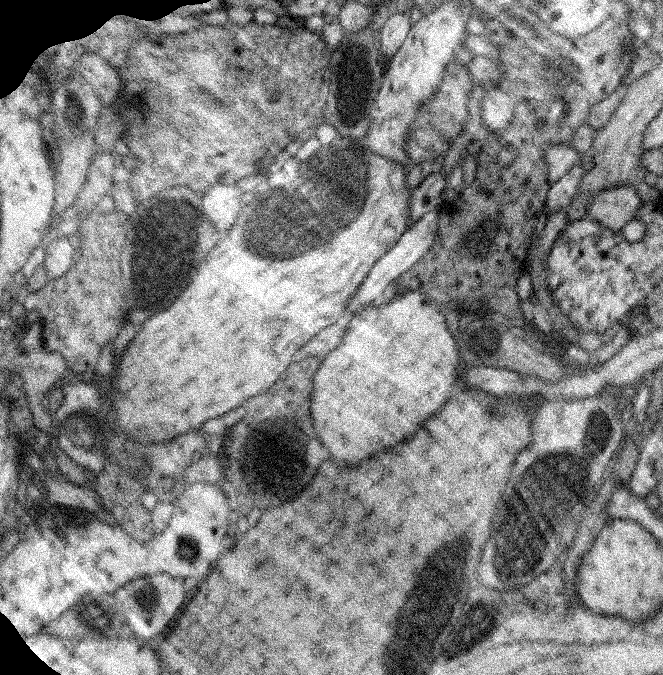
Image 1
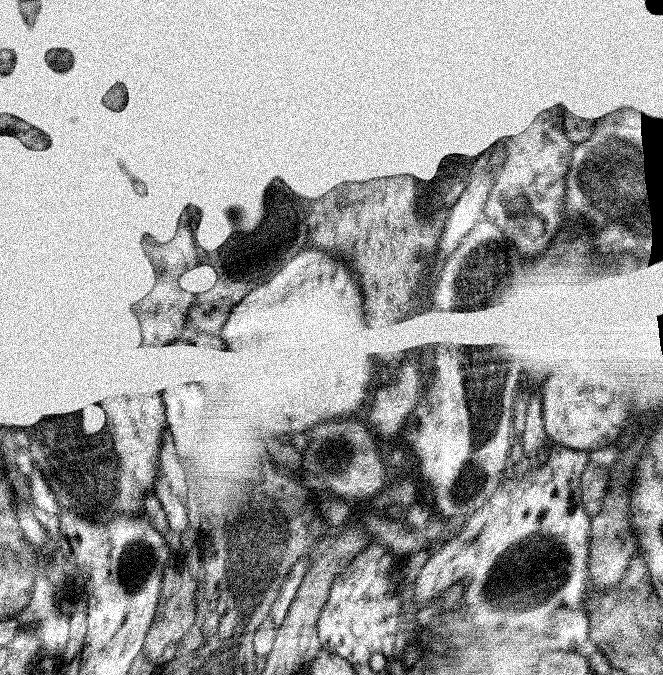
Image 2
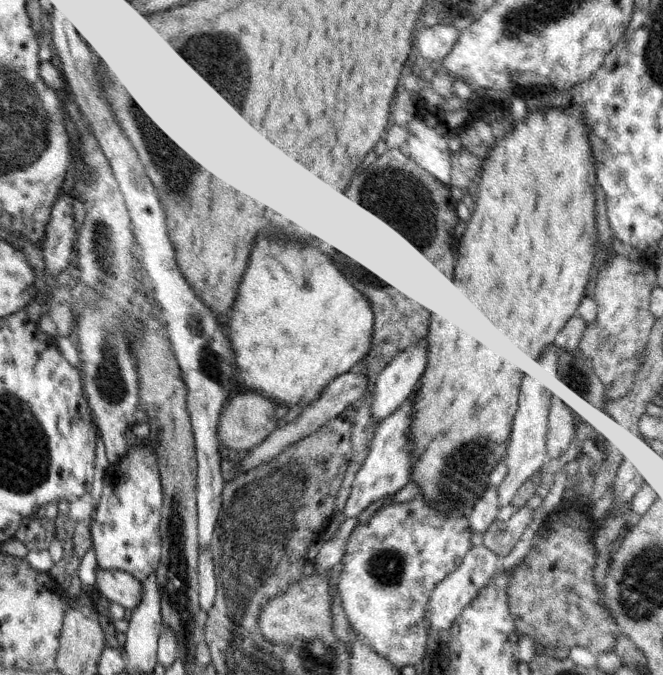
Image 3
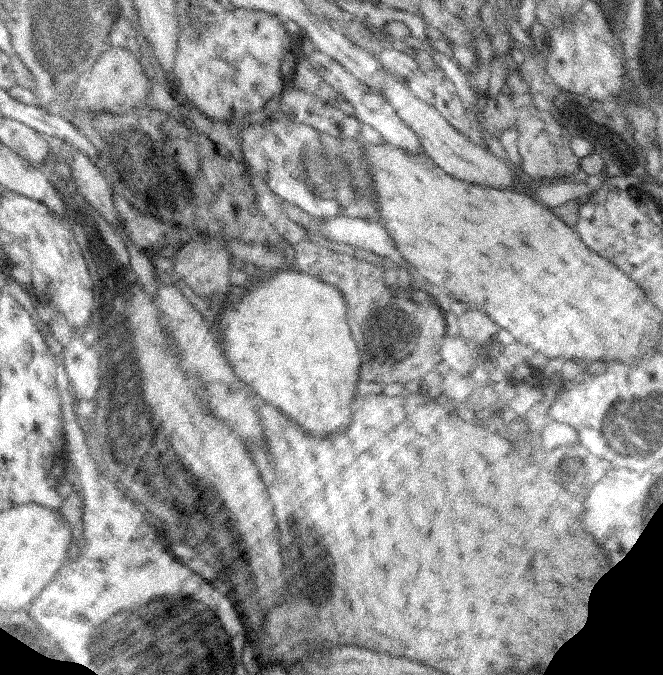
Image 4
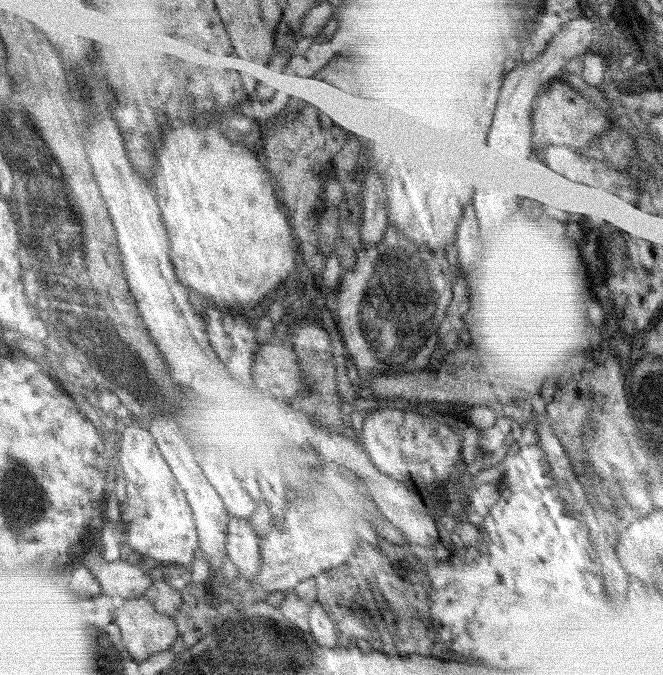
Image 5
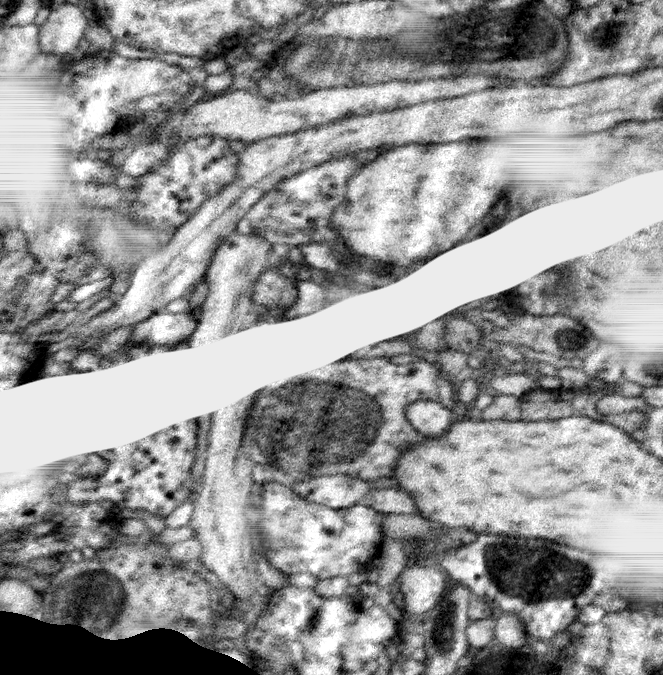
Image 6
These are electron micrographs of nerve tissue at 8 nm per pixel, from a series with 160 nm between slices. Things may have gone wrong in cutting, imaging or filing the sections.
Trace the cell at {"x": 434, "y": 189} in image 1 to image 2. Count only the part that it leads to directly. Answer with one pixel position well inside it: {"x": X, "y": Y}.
{"x": 172, "y": 489}

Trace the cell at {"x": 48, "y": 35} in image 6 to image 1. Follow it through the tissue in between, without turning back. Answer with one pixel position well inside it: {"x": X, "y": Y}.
{"x": 616, "y": 205}

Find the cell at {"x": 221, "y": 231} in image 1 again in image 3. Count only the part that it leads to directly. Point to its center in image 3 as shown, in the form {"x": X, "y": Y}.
{"x": 527, "y": 452}

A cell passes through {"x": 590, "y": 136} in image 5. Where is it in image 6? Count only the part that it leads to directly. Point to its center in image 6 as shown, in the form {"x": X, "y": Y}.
{"x": 421, "y": 588}

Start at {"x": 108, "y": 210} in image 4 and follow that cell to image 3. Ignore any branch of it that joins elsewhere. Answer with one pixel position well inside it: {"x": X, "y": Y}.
{"x": 207, "y": 584}

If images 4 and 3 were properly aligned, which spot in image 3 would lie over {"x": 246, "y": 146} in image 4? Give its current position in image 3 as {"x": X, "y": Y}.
{"x": 368, "y": 479}

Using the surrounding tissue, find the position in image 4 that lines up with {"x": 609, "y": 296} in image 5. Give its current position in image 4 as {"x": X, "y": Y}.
{"x": 460, "y": 25}

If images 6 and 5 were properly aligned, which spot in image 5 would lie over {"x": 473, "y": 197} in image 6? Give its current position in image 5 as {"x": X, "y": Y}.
{"x": 199, "y": 141}

